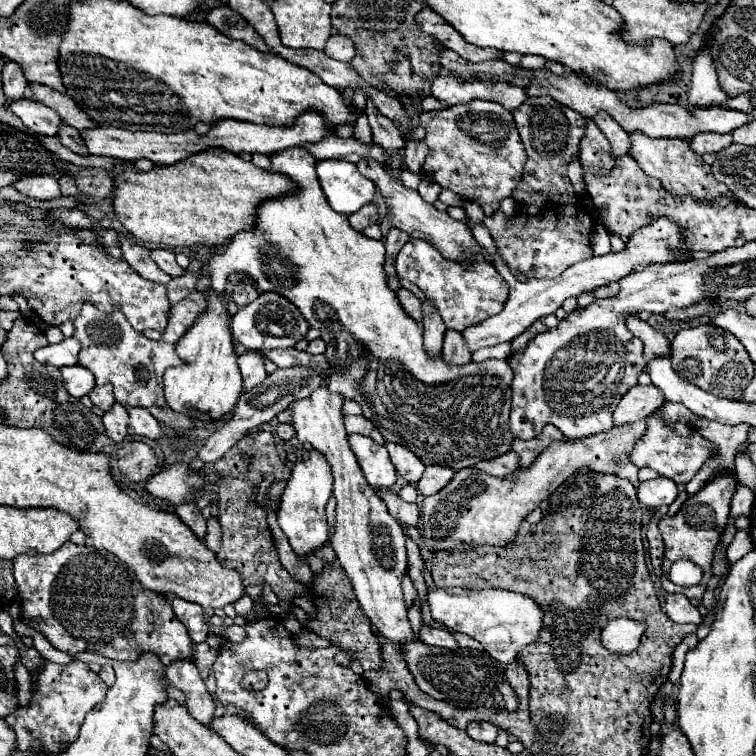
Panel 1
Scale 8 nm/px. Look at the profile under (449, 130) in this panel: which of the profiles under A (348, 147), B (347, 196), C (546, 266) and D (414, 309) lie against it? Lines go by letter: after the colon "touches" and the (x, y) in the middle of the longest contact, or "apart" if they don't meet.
A: apart
B: apart
C: touches (524, 152)
D: apart

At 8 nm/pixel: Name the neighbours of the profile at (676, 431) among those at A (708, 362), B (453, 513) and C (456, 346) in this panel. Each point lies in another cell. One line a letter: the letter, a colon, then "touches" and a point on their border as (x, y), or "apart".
A: apart
B: touches (634, 445)
C: apart

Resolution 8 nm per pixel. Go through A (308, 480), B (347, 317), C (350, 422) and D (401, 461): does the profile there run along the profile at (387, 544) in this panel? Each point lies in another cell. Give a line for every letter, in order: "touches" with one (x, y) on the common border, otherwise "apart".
A: touches (328, 466)
B: touches (333, 392)
C: touches (344, 426)
D: apart

